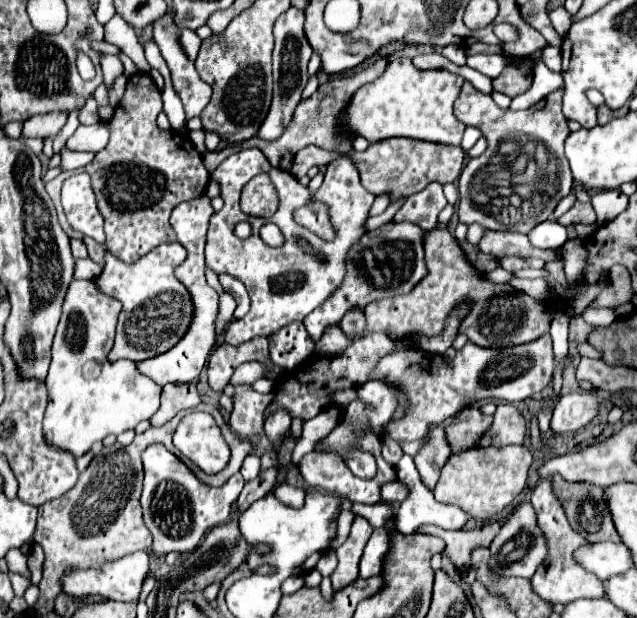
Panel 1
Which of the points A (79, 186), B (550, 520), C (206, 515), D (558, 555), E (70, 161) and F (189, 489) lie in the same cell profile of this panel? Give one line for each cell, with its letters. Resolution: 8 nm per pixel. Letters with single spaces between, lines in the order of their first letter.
A
B D
C F
E

